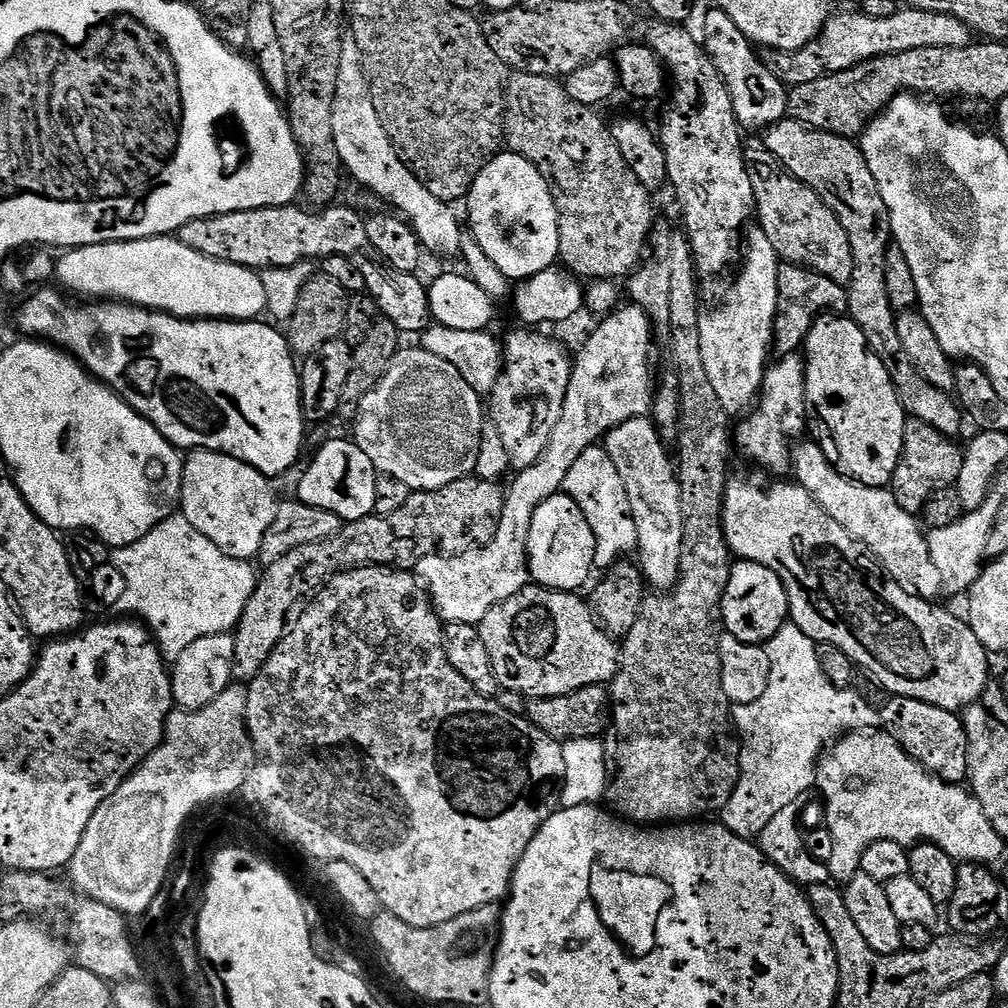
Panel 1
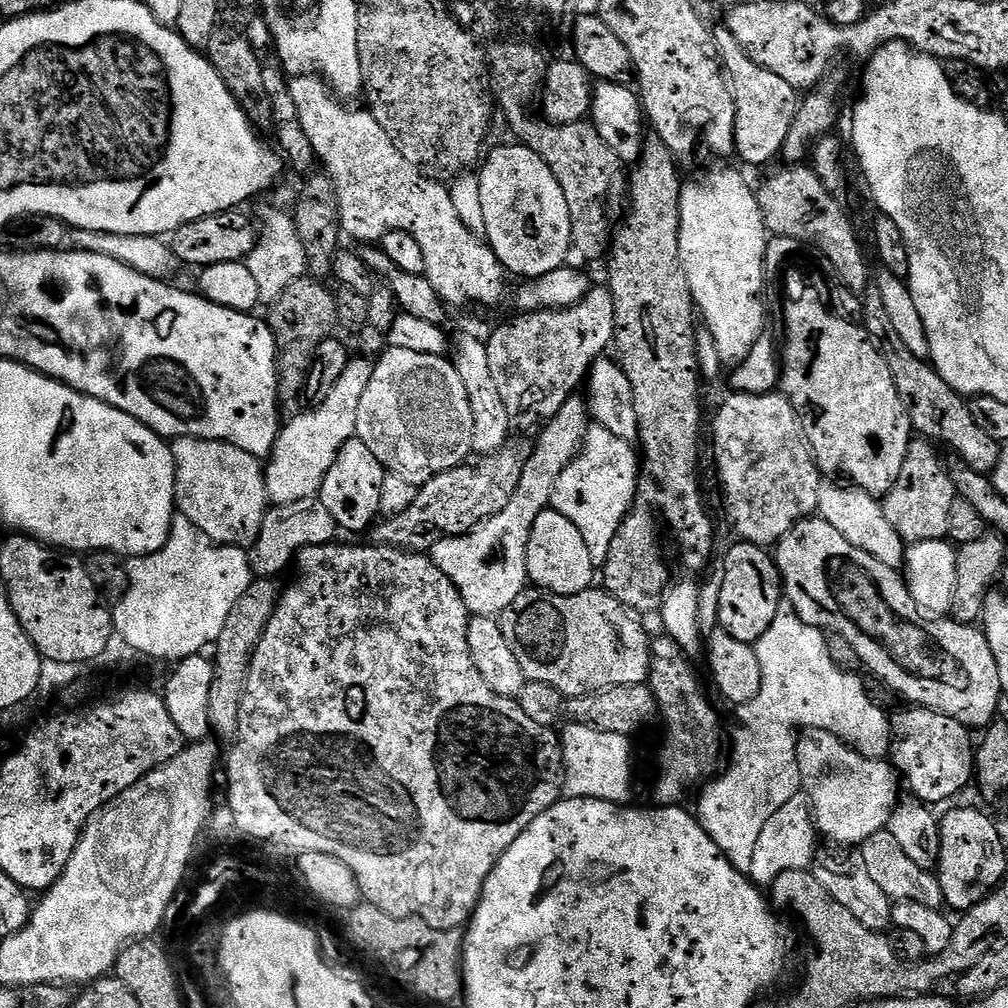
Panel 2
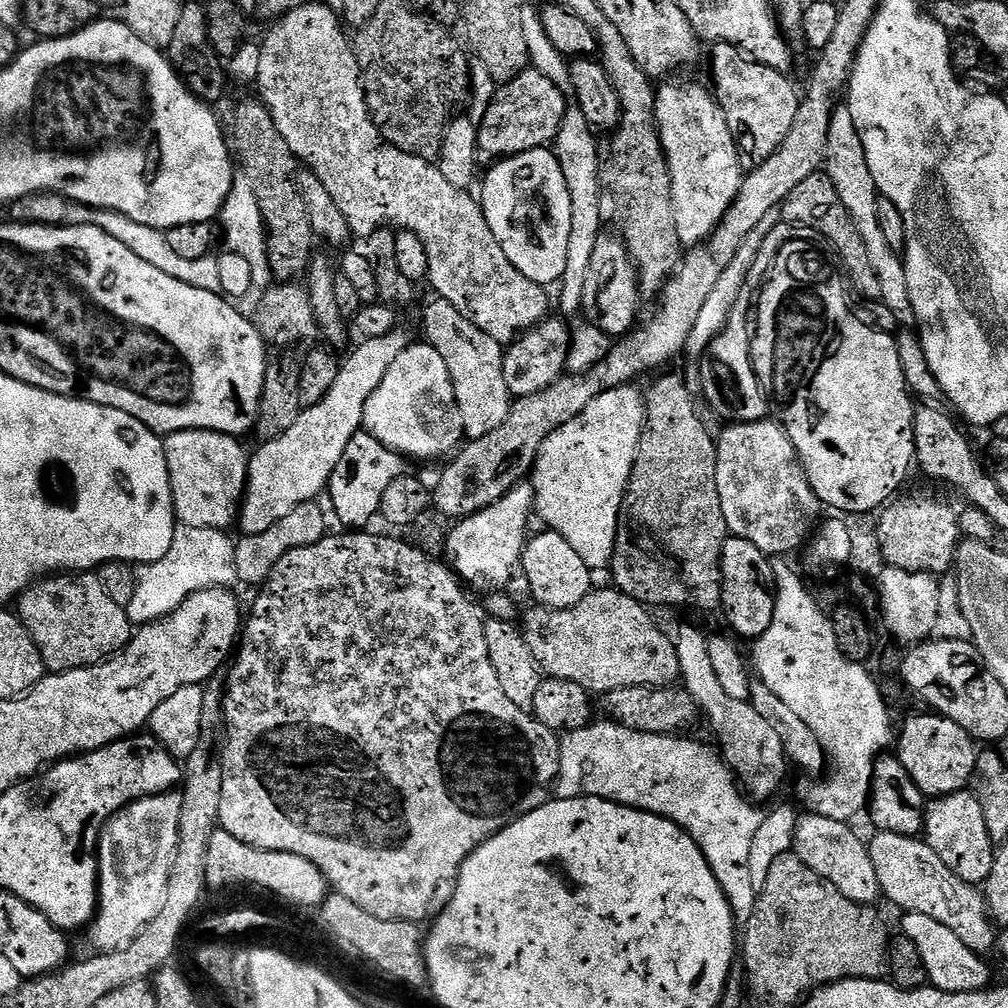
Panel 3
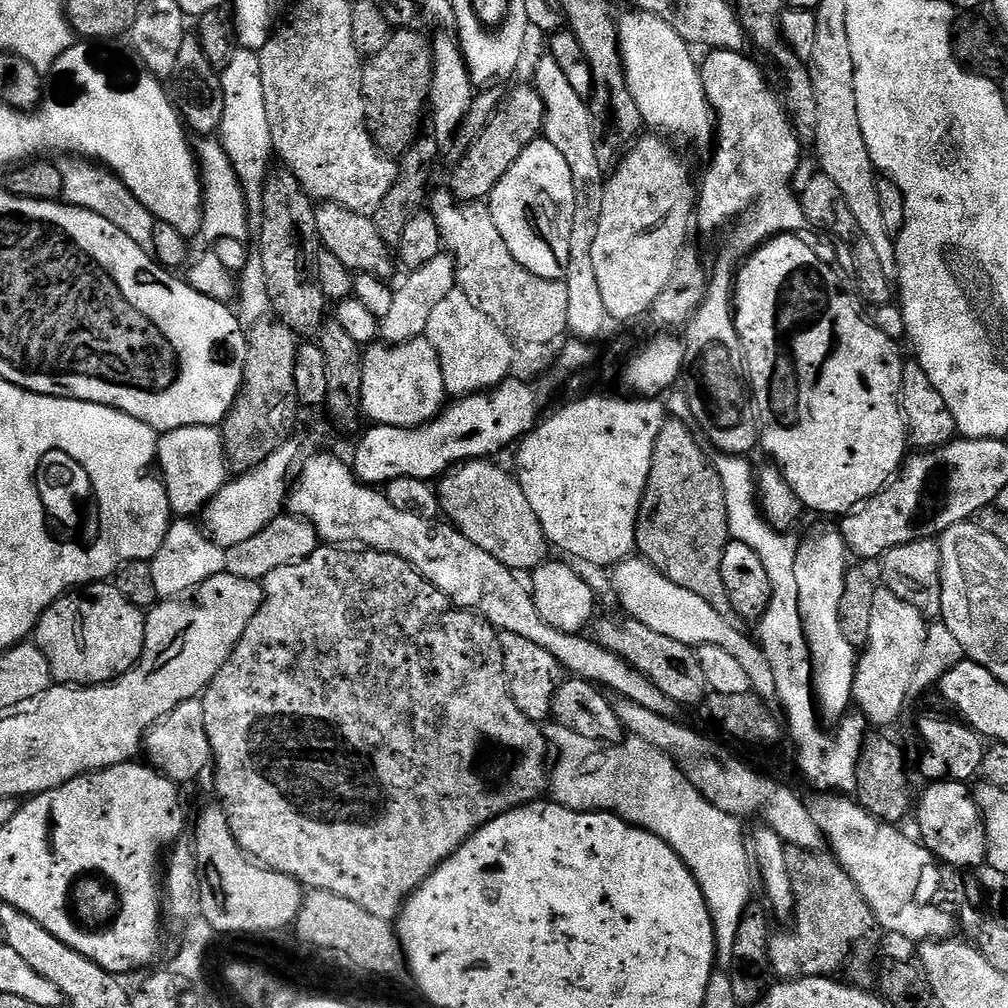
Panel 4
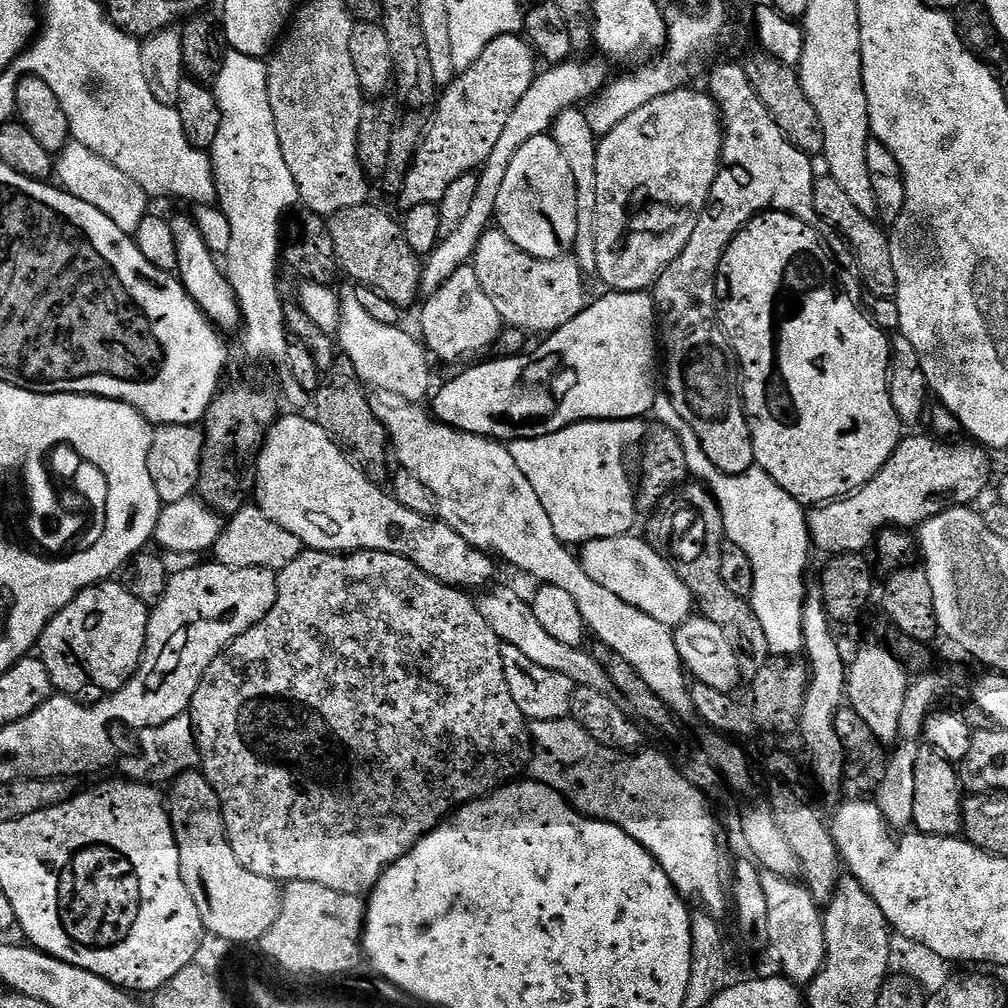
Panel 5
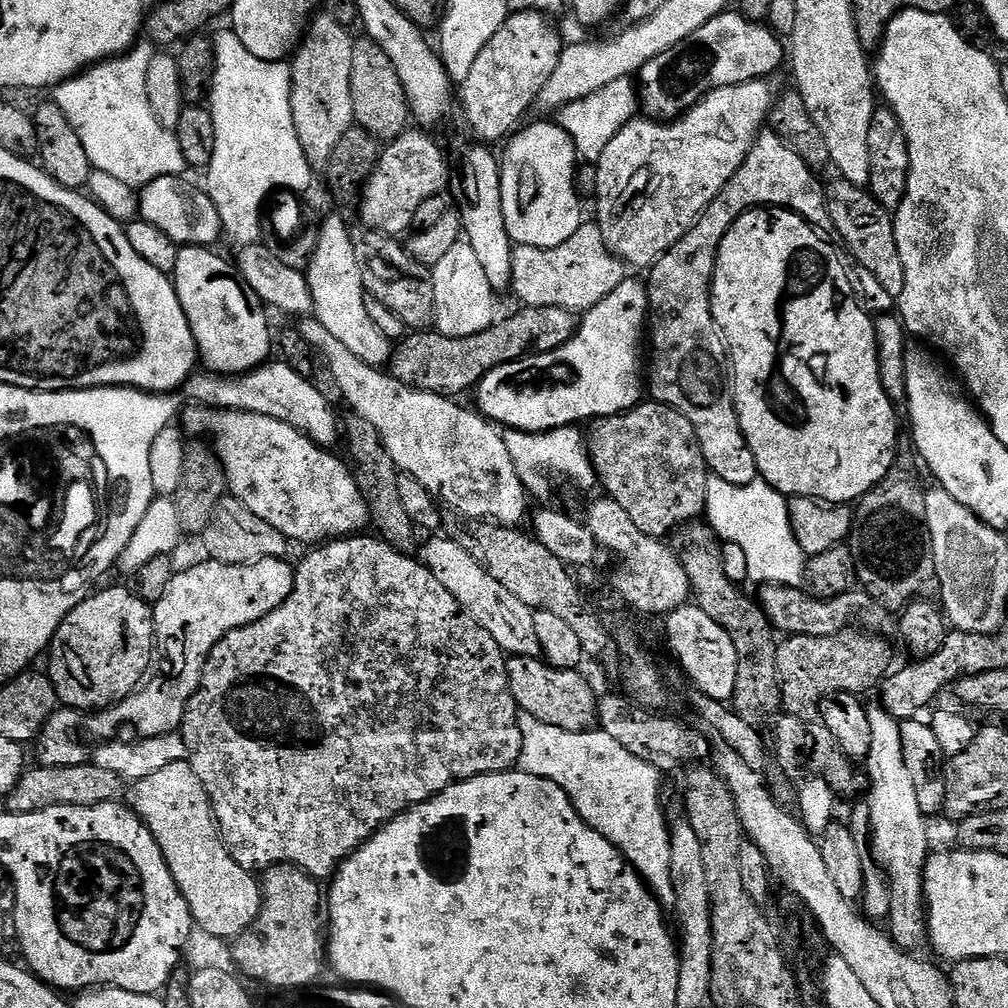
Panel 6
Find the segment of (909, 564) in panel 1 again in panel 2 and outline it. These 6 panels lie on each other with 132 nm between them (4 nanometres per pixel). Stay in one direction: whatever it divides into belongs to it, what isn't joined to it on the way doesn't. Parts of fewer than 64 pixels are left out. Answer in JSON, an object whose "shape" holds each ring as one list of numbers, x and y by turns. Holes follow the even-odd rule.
{"shape":[[828,482,821,487,816,511,819,519,830,522,830,526,834,526,834,530,838,530,838,534,842,534,846,542,850,542,850,546,866,550,866,554,878,558,878,562,886,562,886,566,891,568,899,569,903,565,906,542,898,534,898,530,890,526,883,503,877,497,855,486,841,486,836,482]]}

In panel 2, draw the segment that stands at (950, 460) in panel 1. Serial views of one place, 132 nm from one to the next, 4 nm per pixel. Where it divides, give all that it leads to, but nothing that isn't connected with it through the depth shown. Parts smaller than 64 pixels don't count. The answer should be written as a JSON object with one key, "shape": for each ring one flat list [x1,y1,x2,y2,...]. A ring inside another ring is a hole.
{"shape":[[927,438,913,439,908,446,906,462,902,462,902,471,898,473,898,482,894,482,892,489,882,498,884,513,890,521,890,526,894,526,894,530,898,530,898,534,908,544,943,540,950,530,950,506,954,506,958,497,949,465,944,465,939,451,941,452,941,449]]}

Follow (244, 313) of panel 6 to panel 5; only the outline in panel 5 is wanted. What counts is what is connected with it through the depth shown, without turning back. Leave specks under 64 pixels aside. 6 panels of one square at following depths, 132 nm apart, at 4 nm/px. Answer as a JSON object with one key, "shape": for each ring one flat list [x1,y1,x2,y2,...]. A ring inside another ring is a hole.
{"shape":[[191,215,180,216,171,221,174,238,178,242,178,279,187,288,190,298,202,309,205,316,216,325,217,329,239,329,242,324,240,303,234,290,229,286,225,273,216,265,217,257,208,249,195,219]]}

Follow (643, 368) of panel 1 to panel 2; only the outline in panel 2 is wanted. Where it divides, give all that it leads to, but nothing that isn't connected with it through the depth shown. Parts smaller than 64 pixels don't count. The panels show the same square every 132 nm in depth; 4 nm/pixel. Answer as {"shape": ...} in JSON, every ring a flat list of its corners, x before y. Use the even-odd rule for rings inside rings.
{"shape":[[572,395,564,403,562,410,554,419,547,421,539,429,540,437,535,437,530,454,530,462,526,462,526,470,522,470,522,482,518,482,518,490,510,502,506,502,506,510,494,514,478,526,474,526,461,536,448,536,430,549,430,558,454,582,458,594,466,602,472,616,495,616,501,612,529,587,528,579,528,543,534,530,534,522,538,514,542,514,552,502,552,491,568,463,576,457,584,436,590,427,590,411,579,395]]}

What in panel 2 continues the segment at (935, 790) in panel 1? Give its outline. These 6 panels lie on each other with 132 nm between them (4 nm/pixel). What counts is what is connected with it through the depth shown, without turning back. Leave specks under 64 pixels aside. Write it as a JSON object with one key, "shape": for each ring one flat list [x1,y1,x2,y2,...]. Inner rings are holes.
{"shape":[[804,734,796,741,796,765,800,771,800,783,802,785,803,795,808,797,809,804,812,805,812,814,814,823,821,833,824,832,829,836,831,843,836,846,859,846,864,843,866,838,870,838,874,834,885,831,892,817,892,811,898,803,898,795,896,796,896,780,898,784,898,773,887,759,871,760,869,756,863,756,859,750,852,747,850,744,845,744,844,741,831,734]]}

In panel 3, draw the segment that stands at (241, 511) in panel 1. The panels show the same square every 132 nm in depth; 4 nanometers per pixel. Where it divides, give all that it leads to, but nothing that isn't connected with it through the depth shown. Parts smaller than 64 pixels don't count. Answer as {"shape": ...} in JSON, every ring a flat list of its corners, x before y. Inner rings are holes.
{"shape":[[195,428,169,432,164,440,166,466,170,474,172,511,177,521,199,528,231,529,238,516,244,487,248,485,249,453,235,436]]}

